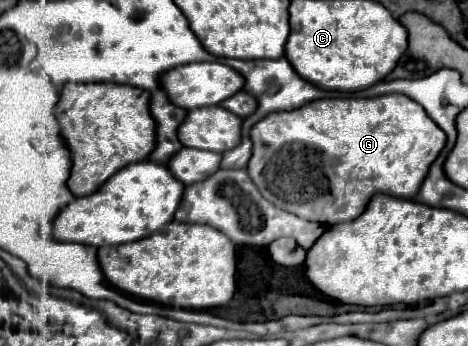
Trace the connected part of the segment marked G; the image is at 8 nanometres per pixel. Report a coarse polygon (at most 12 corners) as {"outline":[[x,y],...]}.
{"outline":[[403,94],[253,126],[263,198],[329,226],[415,198],[445,132]]}

